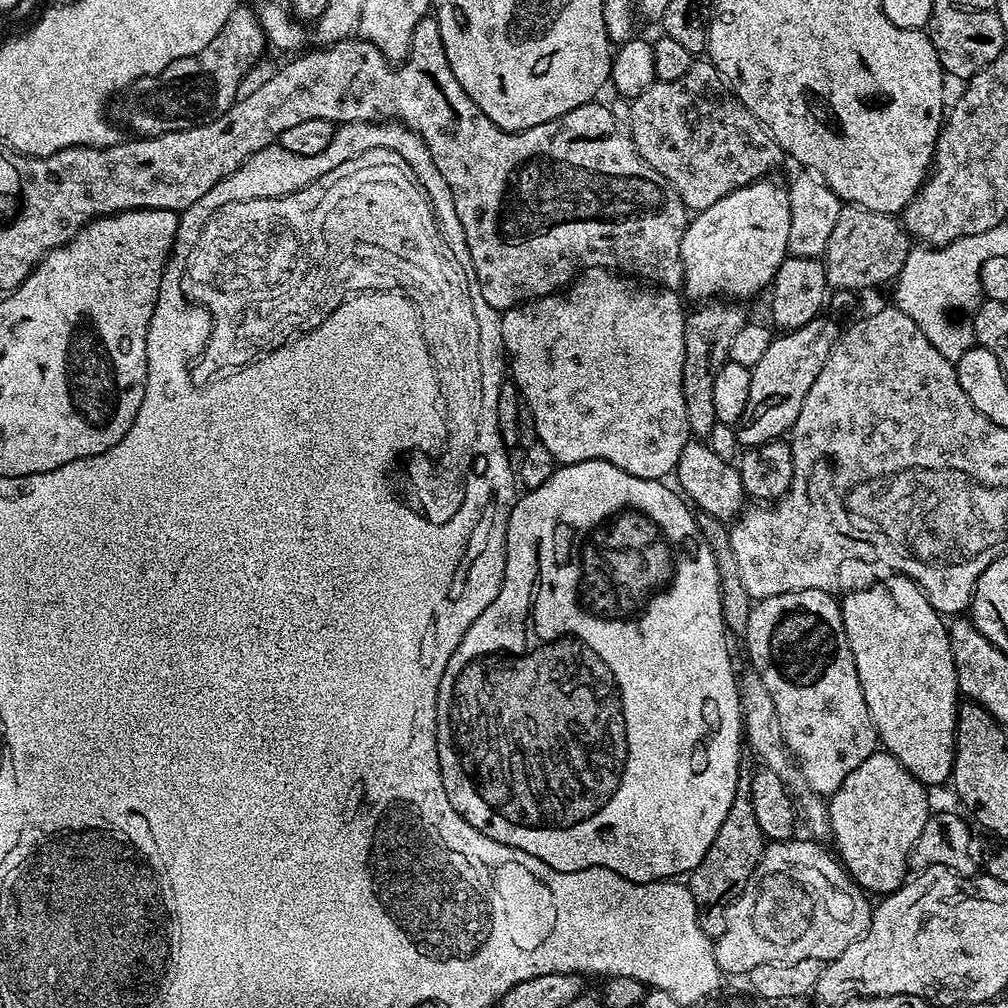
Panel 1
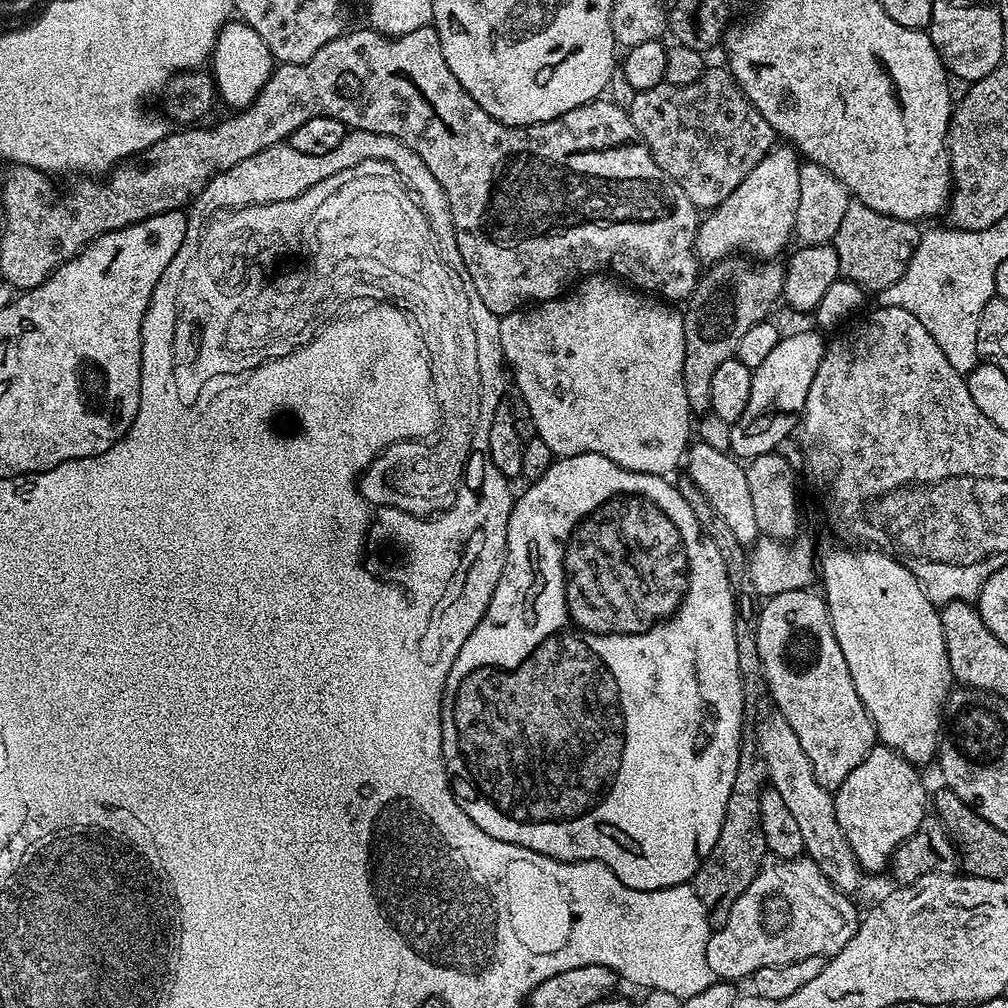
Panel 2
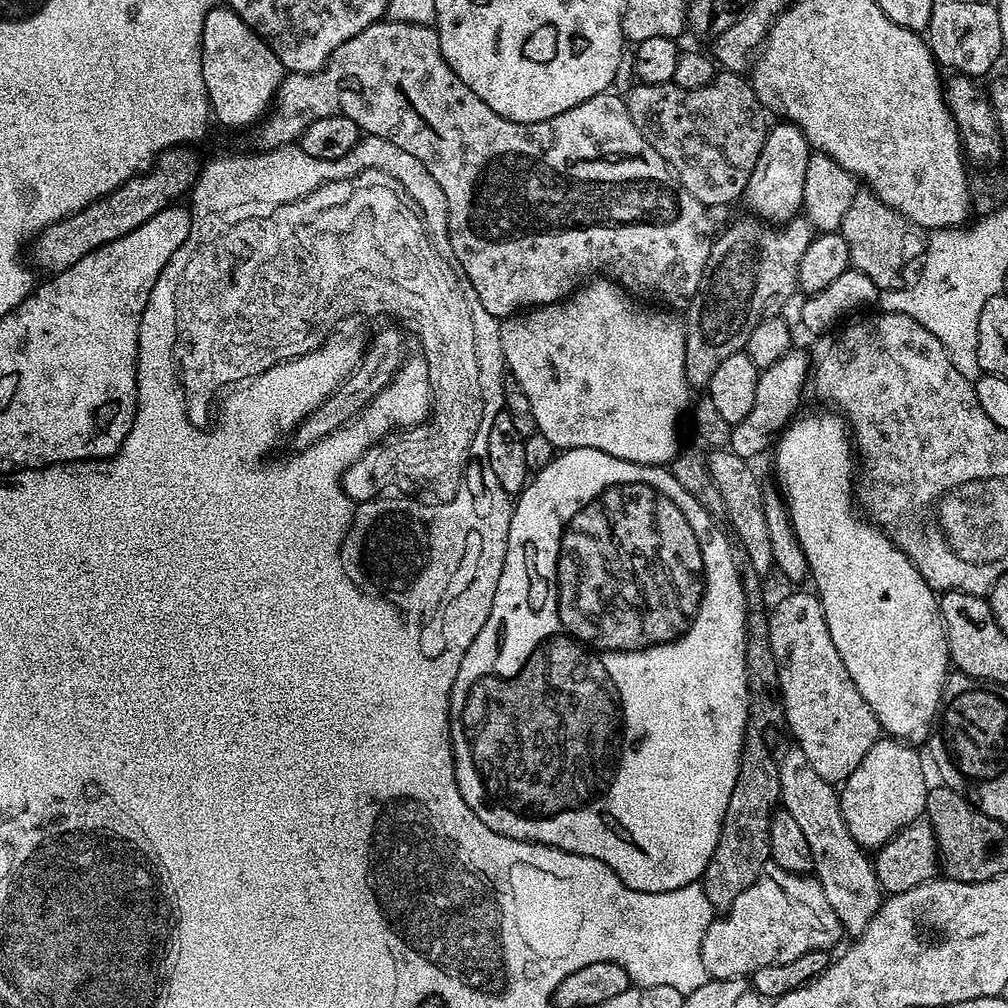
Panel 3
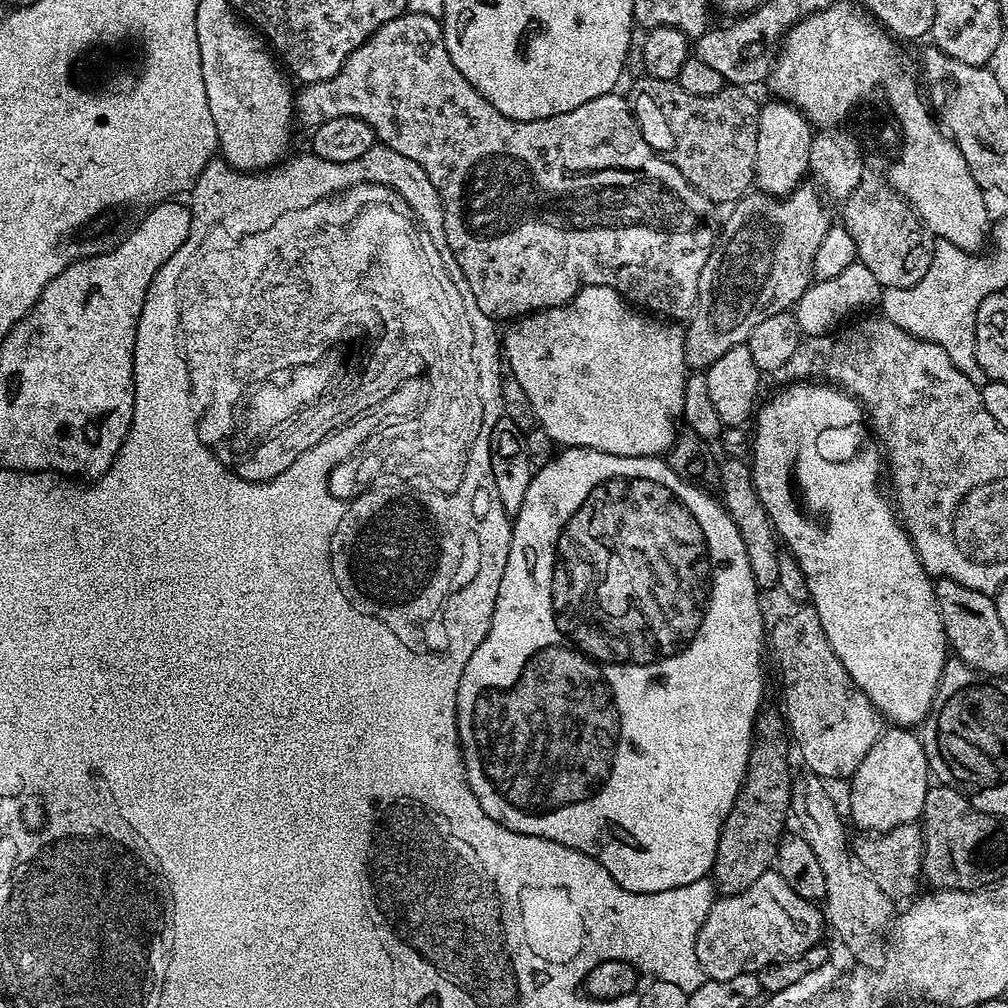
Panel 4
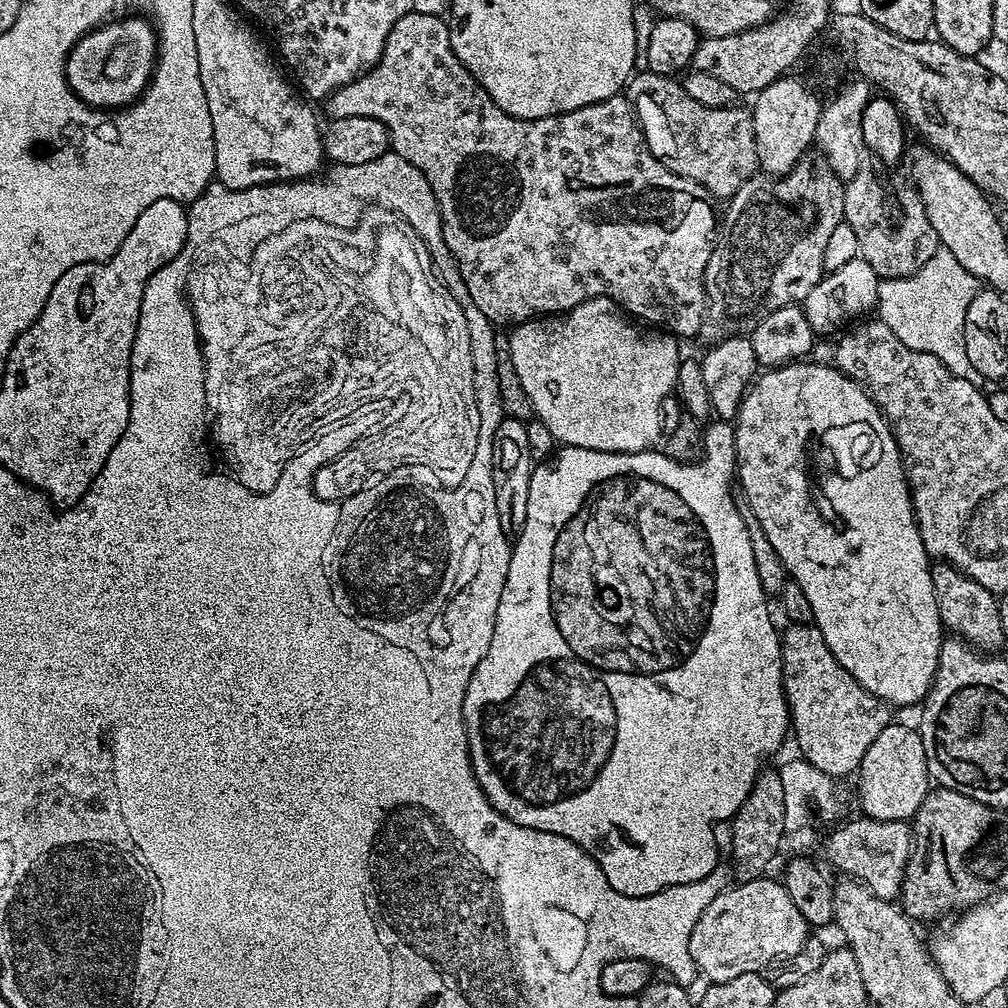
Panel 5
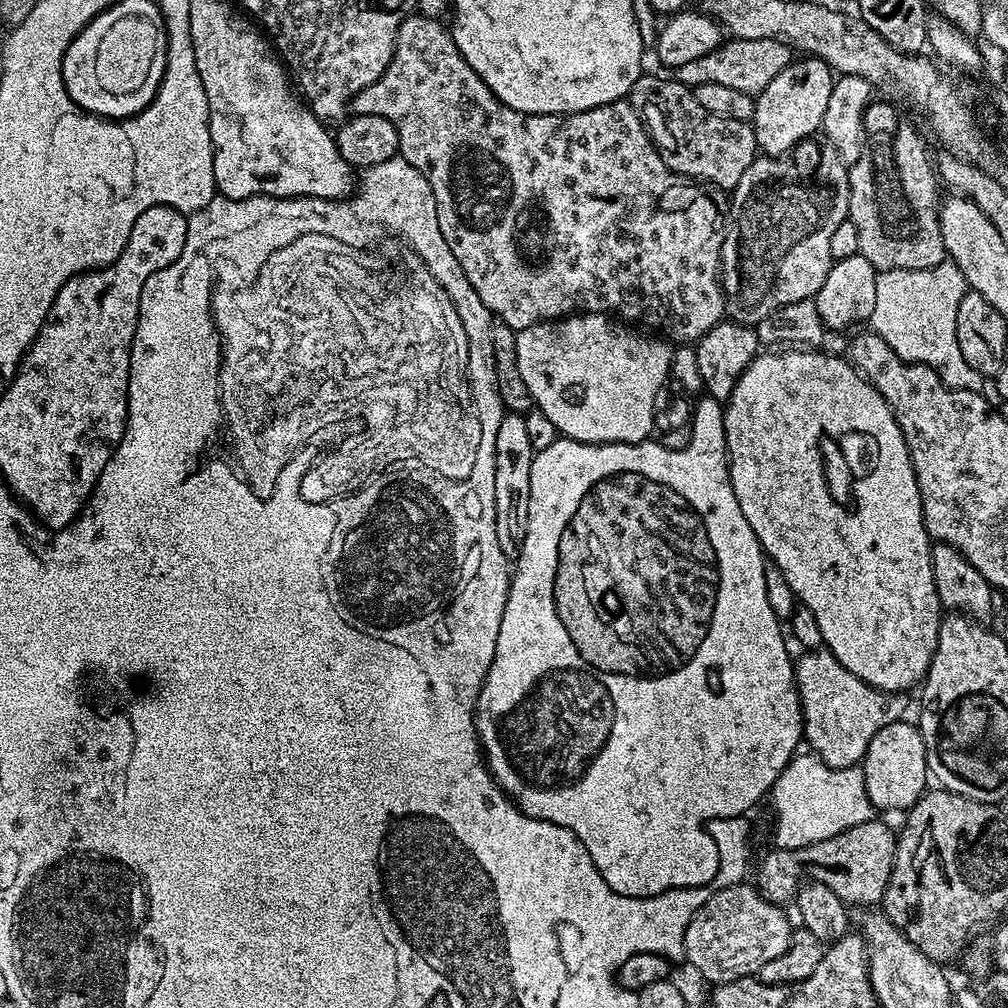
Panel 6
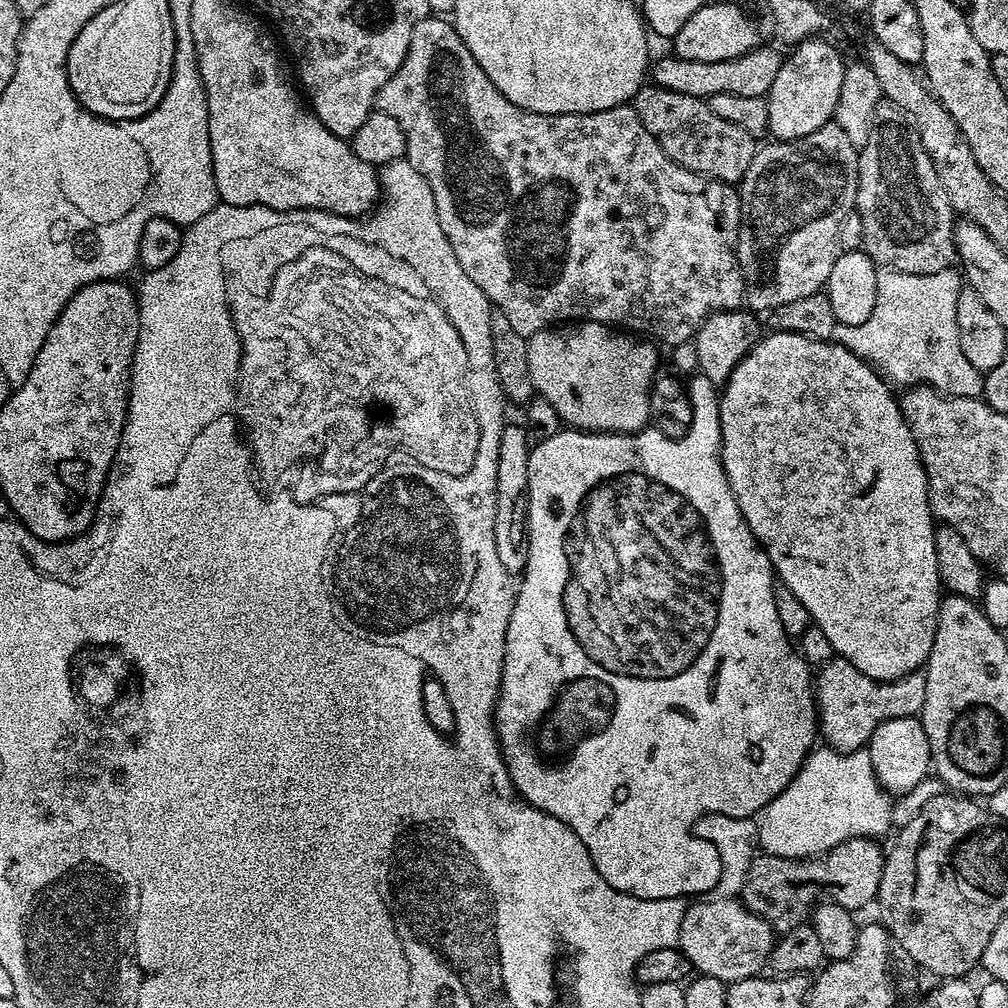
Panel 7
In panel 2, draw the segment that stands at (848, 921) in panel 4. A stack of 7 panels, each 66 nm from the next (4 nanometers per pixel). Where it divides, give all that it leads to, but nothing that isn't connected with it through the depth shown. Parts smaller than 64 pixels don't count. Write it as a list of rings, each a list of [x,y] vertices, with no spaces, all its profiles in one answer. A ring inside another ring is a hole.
[[[779,714],[771,715],[761,715],[755,726],[756,745],[766,762],[770,787],[782,794],[782,799],[798,822],[807,859],[820,867],[822,874],[826,874],[828,881],[838,891],[853,894],[852,892],[860,888],[862,869],[858,858],[854,858],[854,850],[850,850],[846,834],[842,834],[842,826],[838,826],[838,814],[834,814],[832,801],[833,793],[816,781],[814,766],[810,758],[806,758],[806,750],[802,750],[798,734],[790,730],[790,722],[786,722],[786,718]]]

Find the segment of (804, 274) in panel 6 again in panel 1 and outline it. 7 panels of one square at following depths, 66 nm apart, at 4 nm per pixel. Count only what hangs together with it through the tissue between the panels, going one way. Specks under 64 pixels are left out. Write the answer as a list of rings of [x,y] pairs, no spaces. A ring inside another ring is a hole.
[[[704,302],[687,313],[684,318],[684,361],[682,362],[682,398],[686,398],[686,414],[688,415],[688,427],[691,435],[696,438],[704,438],[709,435],[711,429],[718,423],[714,414],[714,378],[718,378],[718,370],[727,364],[730,354],[730,346],[734,342],[738,330],[742,330],[744,324],[749,323],[750,316],[744,313],[740,302]]]

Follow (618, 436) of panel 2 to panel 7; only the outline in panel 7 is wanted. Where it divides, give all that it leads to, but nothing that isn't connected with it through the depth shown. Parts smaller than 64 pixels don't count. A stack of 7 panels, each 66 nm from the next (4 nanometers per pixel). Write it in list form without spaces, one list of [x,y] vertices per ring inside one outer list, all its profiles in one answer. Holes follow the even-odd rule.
[[[597,320],[572,322],[567,326],[549,326],[527,337],[527,342],[530,378],[539,396],[546,398],[546,402],[550,402],[554,410],[558,410],[565,425],[581,432],[627,434],[639,432],[649,423],[650,389],[654,384],[652,379],[656,376],[655,343],[637,338],[624,330],[613,330],[609,325],[600,324]]]

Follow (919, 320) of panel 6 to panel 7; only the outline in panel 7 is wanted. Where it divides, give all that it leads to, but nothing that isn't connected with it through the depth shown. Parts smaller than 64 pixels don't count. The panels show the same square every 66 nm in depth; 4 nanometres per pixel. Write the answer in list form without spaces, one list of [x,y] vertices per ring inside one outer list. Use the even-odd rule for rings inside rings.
[[[952,268],[938,274],[880,270],[876,277],[878,294],[870,318],[858,326],[839,325],[839,343],[875,365],[893,385],[927,386],[945,396],[979,397],[984,391],[984,376],[966,362],[958,342],[961,273]]]

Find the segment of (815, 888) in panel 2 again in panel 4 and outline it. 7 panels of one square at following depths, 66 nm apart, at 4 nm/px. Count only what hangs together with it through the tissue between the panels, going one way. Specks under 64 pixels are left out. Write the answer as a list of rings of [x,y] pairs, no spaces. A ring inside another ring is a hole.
[[[769,870],[754,882],[754,886],[746,886],[733,896],[720,896],[712,904],[710,914],[706,914],[706,922],[698,930],[694,938],[694,957],[700,961],[705,977],[709,980],[725,980],[734,978],[734,974],[755,972],[759,974],[768,964],[779,960],[789,960],[810,946],[821,943],[820,936],[826,932],[826,917],[813,901],[802,898],[786,886],[786,882],[775,870]]]

